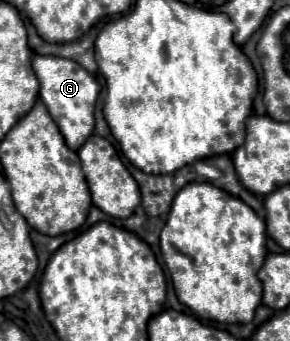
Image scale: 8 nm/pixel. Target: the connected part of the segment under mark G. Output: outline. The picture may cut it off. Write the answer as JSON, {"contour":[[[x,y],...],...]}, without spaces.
{"contour":[[[34,55],[32,69],[40,81],[40,99],[48,107],[52,119],[60,127],[60,133],[66,139],[66,145],[74,151],[84,145],[84,141],[94,131],[94,103],[100,93],[100,87],[92,73],[72,59],[54,57],[54,55]]]}

